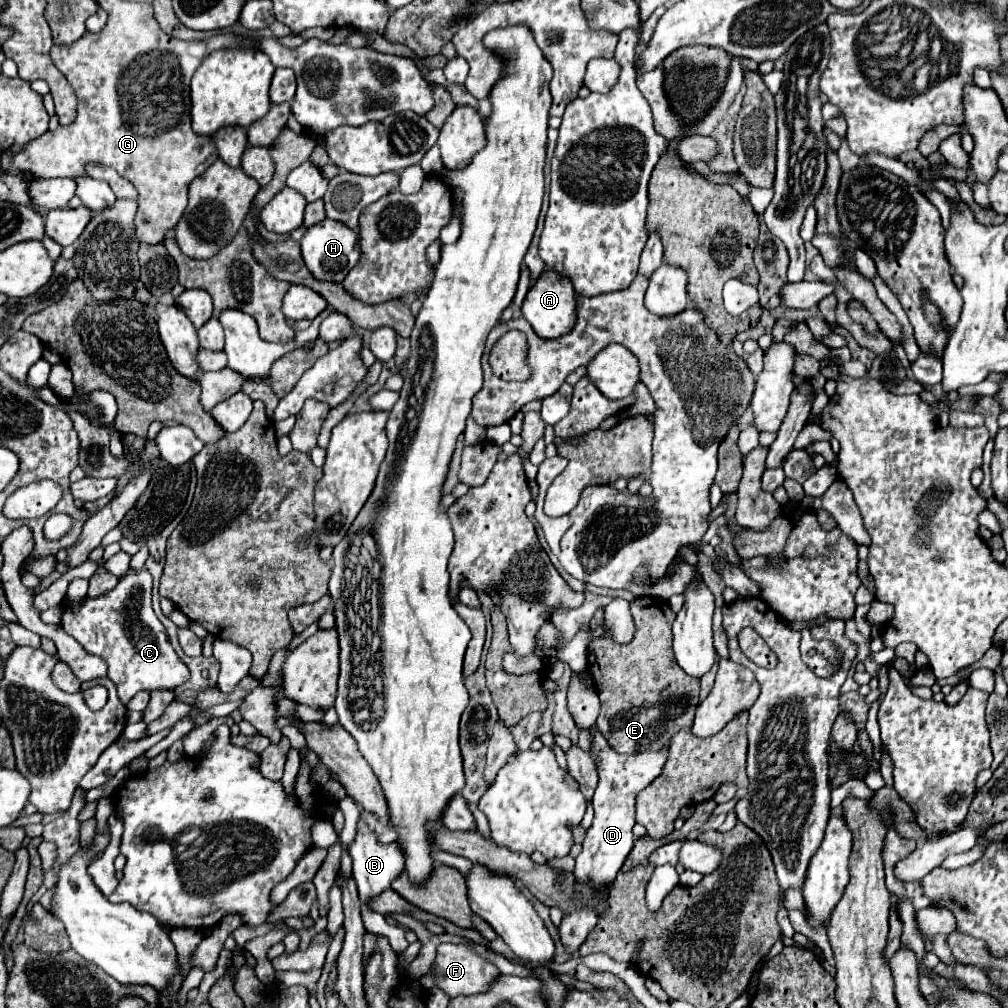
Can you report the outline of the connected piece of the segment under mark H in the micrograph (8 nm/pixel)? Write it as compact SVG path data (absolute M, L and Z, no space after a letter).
M323 219L321 223L317 223L305 231L305 235L301 239L301 255L303 255L307 269L311 271L311 275L315 279L339 283L337 277L345 277L359 261L361 249L359 249L357 241L359 241L357 233L351 231L347 225L343 225L341 221Z

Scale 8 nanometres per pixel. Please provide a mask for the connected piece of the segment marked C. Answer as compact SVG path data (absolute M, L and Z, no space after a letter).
M139 569L119 577L117 585L99 597L63 601L61 627L75 637L87 653L93 653L107 663L107 675L117 685L123 705L139 691L175 689L189 679L189 667L175 653L163 623L151 607L151 585L151 573Z

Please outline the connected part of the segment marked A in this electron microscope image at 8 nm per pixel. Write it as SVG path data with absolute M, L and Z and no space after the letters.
M553 269L543 271L539 279L529 287L527 297L521 305L521 313L539 337L561 337L569 333L569 329L575 325L575 291L571 281L567 281L563 275L557 279L557 273Z

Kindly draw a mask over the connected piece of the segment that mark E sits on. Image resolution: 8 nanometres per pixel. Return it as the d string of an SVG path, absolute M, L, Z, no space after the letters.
M643 597L631 601L635 633L629 643L615 643L609 635L591 641L587 657L587 673L595 681L601 699L597 727L609 745L623 755L639 751L659 751L669 745L679 729L693 725L699 703L699 679L687 677L679 669L671 649L671 623L675 613L667 601L659 597Z

